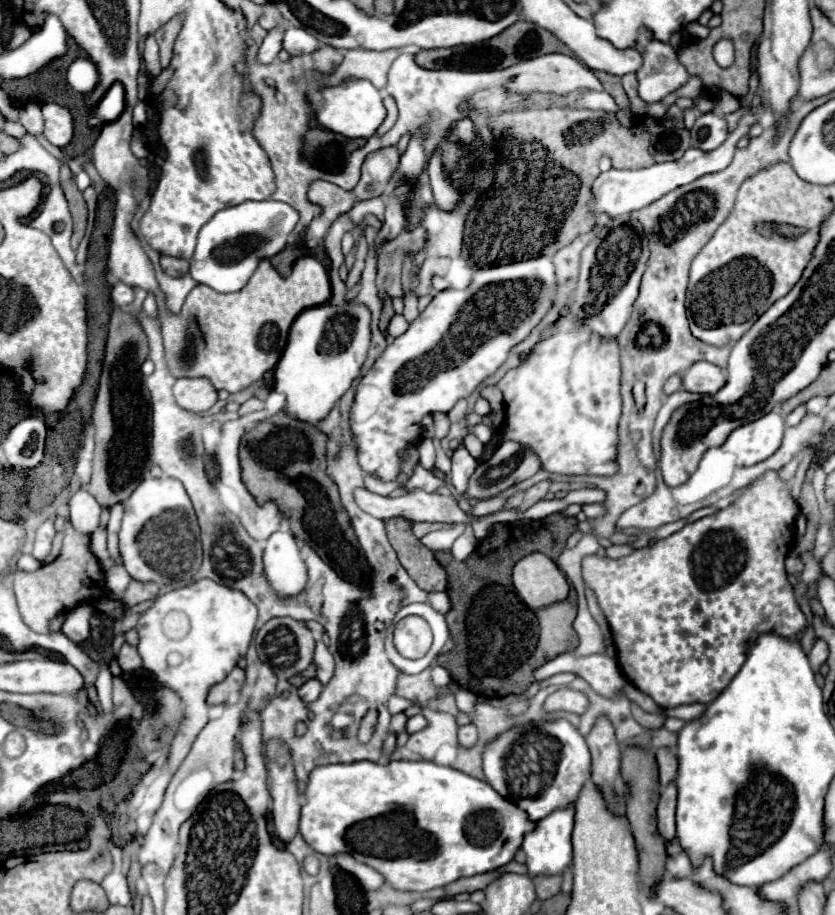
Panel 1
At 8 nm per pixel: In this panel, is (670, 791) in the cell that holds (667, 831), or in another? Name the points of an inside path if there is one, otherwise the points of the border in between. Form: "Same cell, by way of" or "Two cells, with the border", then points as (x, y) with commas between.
Same cell, by way of (669, 811)

